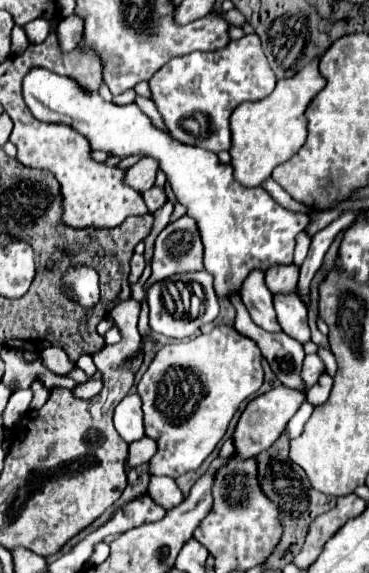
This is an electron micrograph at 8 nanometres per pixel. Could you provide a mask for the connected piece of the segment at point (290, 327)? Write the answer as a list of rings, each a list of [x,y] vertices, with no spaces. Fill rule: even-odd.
[[[288,292],[286,296],[274,296],[274,308],[282,330],[290,338],[302,344],[310,340],[310,328],[308,328],[308,316],[306,316],[308,310],[296,292]]]

